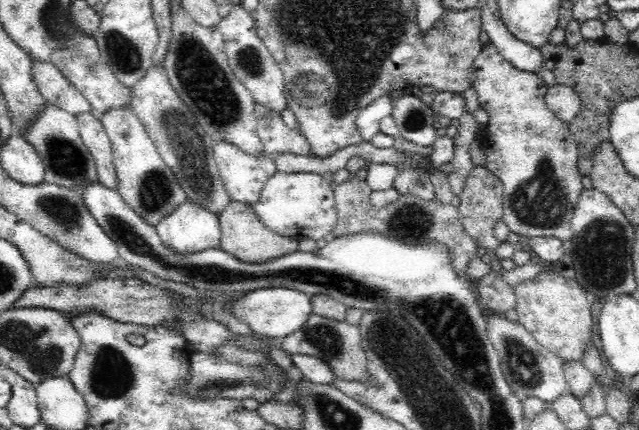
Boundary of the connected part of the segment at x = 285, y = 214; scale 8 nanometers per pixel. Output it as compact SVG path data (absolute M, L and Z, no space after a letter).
M277 172L263 186L260 199L252 205L253 211L261 221L275 233L283 237L323 239L337 223L334 184L327 183L317 173Z

